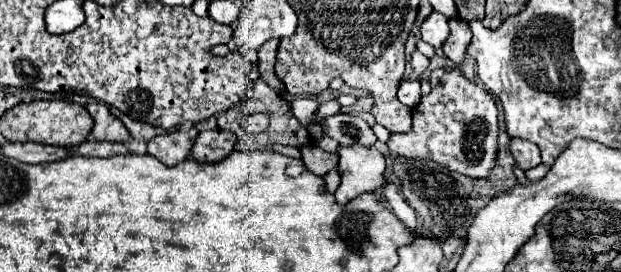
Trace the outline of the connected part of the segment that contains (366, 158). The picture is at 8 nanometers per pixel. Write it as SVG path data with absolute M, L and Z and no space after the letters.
M339 145L339 175L341 185L335 191L339 205L355 199L359 193L373 191L385 185L385 159L375 147L363 145Z

